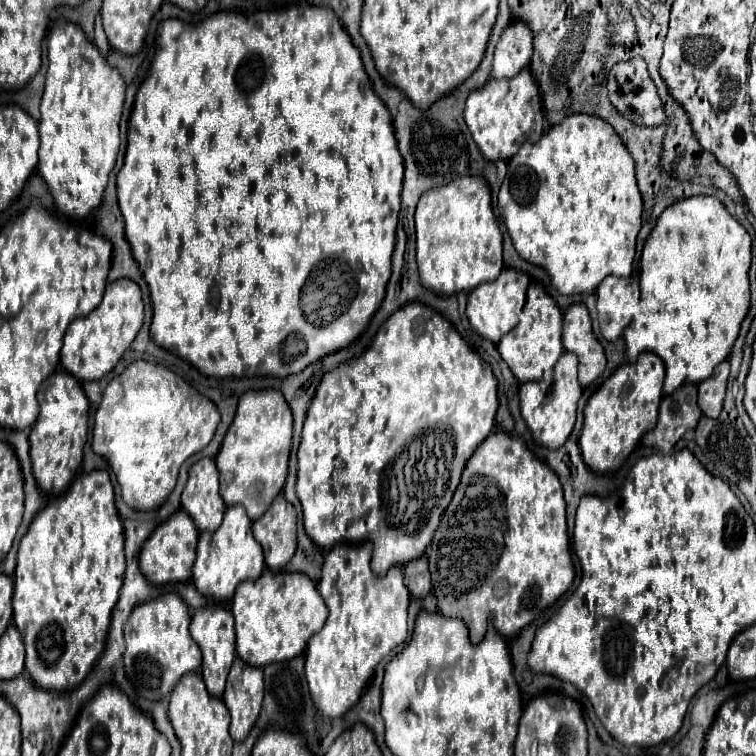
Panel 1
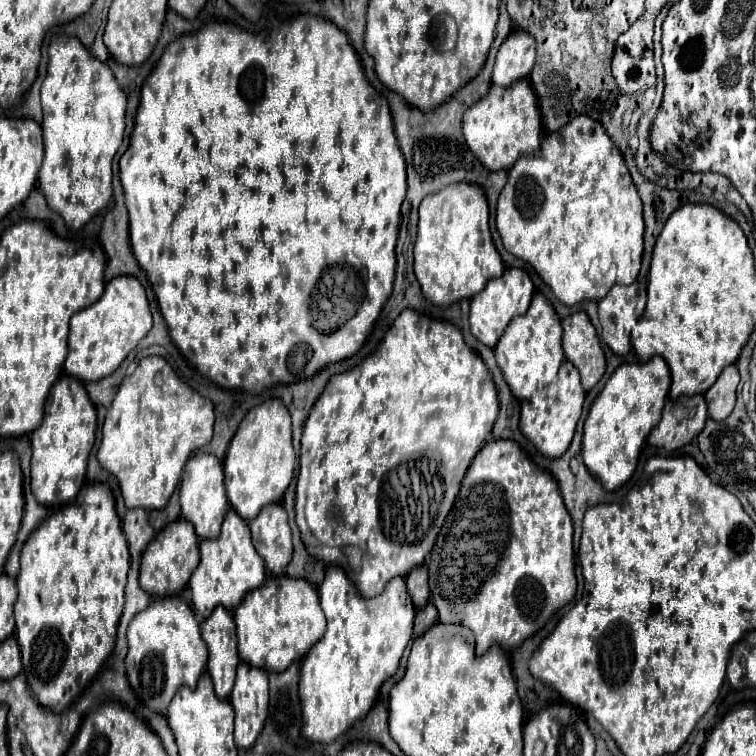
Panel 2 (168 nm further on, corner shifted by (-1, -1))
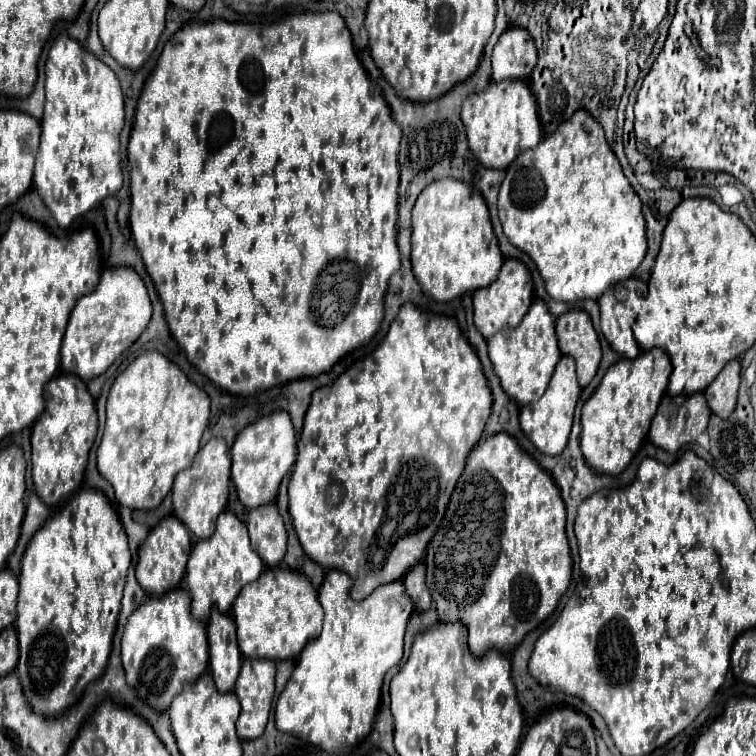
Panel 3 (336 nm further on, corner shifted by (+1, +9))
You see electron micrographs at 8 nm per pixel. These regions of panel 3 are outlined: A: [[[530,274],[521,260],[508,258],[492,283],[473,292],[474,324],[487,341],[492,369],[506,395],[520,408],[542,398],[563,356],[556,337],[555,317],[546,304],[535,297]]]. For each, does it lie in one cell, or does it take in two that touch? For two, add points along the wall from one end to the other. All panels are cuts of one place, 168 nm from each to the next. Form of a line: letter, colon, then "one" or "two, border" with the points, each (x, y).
A: two, border (534, 296), (529, 308), (516, 327), (497, 332), (487, 341)

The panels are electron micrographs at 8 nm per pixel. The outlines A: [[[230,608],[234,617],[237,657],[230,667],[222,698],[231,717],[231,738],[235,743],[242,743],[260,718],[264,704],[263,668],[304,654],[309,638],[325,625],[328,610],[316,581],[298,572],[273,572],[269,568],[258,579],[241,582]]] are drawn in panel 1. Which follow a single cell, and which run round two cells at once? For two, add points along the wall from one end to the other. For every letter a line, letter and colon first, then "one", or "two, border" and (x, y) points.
A: two, border (237, 657), (253, 666), (262, 668)

